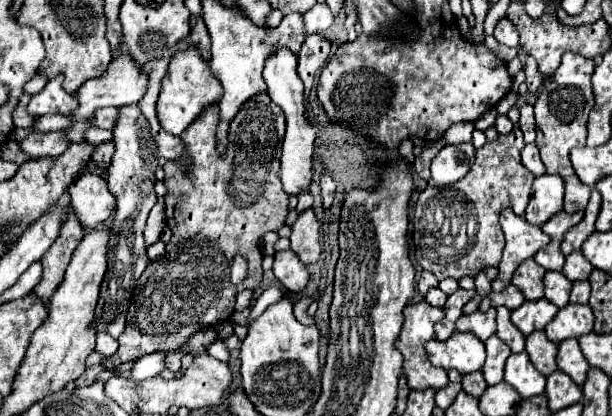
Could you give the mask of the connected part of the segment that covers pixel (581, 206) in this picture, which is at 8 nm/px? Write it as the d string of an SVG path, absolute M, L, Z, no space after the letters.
M565 52L561 66L545 78L537 100L535 100L535 120L537 120L537 146L541 152L541 160L545 164L545 170L549 174L559 174L565 182L565 210L575 212L575 210L585 210L589 192L577 176L575 170L571 168L569 152L573 146L585 146L587 138L587 114L595 106L593 90L591 90L591 76L593 76L595 62L591 58L585 58L577 52Z

